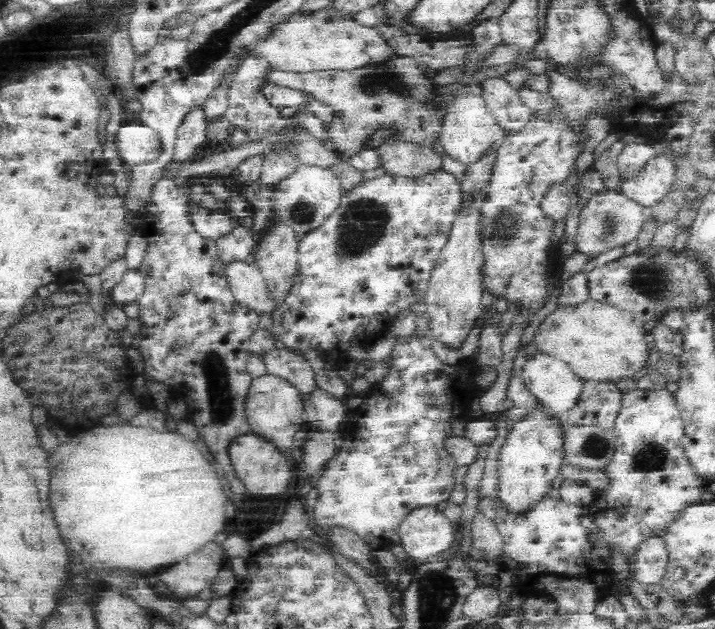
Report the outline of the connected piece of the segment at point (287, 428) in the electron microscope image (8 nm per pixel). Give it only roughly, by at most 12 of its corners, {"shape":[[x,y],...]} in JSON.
{"shape":[[268,373],[244,403],[251,432],[292,450],[304,398]]}

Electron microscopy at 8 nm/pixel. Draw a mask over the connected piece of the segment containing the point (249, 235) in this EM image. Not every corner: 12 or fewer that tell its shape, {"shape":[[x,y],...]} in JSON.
{"shape":[[239,225],[218,242],[220,264],[252,260],[257,236]]}

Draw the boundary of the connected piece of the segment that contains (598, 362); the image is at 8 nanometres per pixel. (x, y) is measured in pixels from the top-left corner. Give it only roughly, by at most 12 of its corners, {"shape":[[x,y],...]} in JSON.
{"shape":[[590,298],[556,309],[531,347],[582,380],[630,385],[644,322]]}

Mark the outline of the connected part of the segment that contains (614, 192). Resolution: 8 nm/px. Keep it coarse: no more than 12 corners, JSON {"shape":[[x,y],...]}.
{"shape":[[616,188],[582,201],[576,250],[586,258],[632,244],[645,206]]}

